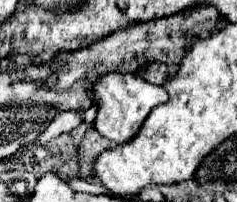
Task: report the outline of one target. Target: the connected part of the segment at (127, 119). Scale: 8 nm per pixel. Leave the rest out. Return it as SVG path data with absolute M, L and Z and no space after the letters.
M108 73L100 77L92 87L92 99L98 103L98 115L94 121L96 131L120 145L120 143L128 143L140 131L146 115L152 111L154 105L164 103L168 99L168 93L164 87L152 85L134 73L128 75Z

